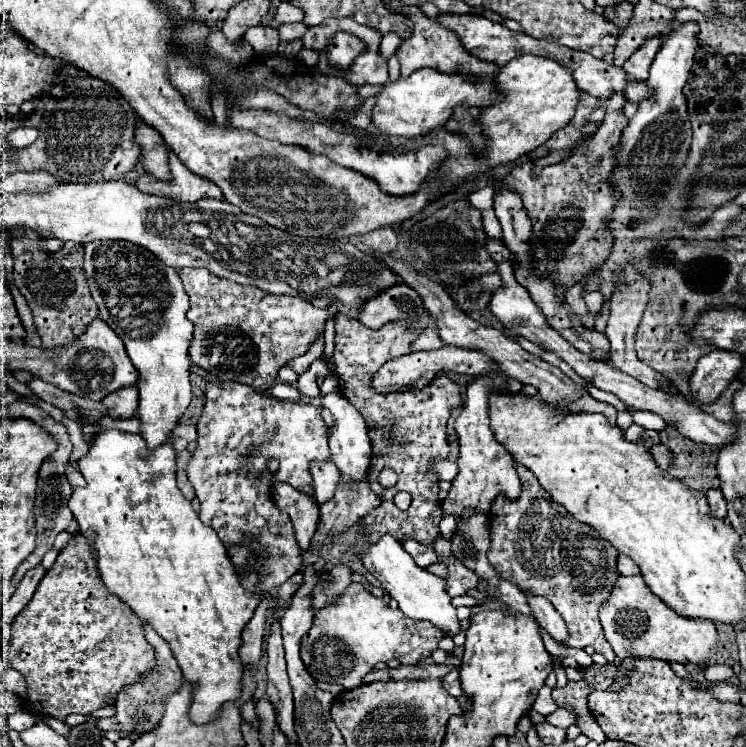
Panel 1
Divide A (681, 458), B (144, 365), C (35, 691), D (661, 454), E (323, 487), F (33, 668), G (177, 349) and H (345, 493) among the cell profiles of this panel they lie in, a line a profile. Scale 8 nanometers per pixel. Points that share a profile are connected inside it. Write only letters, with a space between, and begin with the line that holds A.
A
B G
C F
D
E
H

